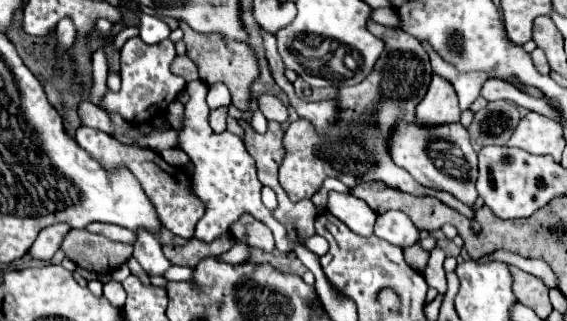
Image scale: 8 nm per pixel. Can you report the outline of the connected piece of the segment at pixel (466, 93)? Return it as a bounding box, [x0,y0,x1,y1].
[430,55,486,111]

